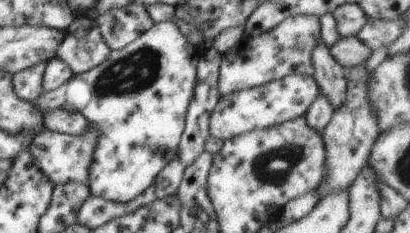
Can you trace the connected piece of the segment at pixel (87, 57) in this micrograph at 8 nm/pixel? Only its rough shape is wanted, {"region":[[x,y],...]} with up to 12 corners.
{"region":[[77,17],[55,56],[75,75],[112,49],[94,19]]}

